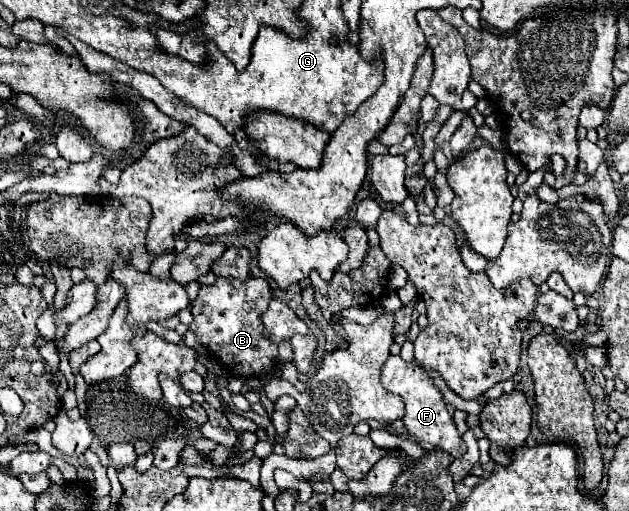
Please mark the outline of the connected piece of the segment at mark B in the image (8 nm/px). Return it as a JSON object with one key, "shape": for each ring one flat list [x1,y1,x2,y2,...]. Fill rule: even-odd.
{"shape":[[221,277,213,285,203,285,199,289,191,307,193,323,189,325,189,331,193,331,201,345,205,345,231,373,259,377,263,369,273,369,277,363,277,345,271,345,271,341,263,337,263,325,259,325,259,317,267,311,271,299,273,291,267,279,249,277,247,281,235,281]]}

